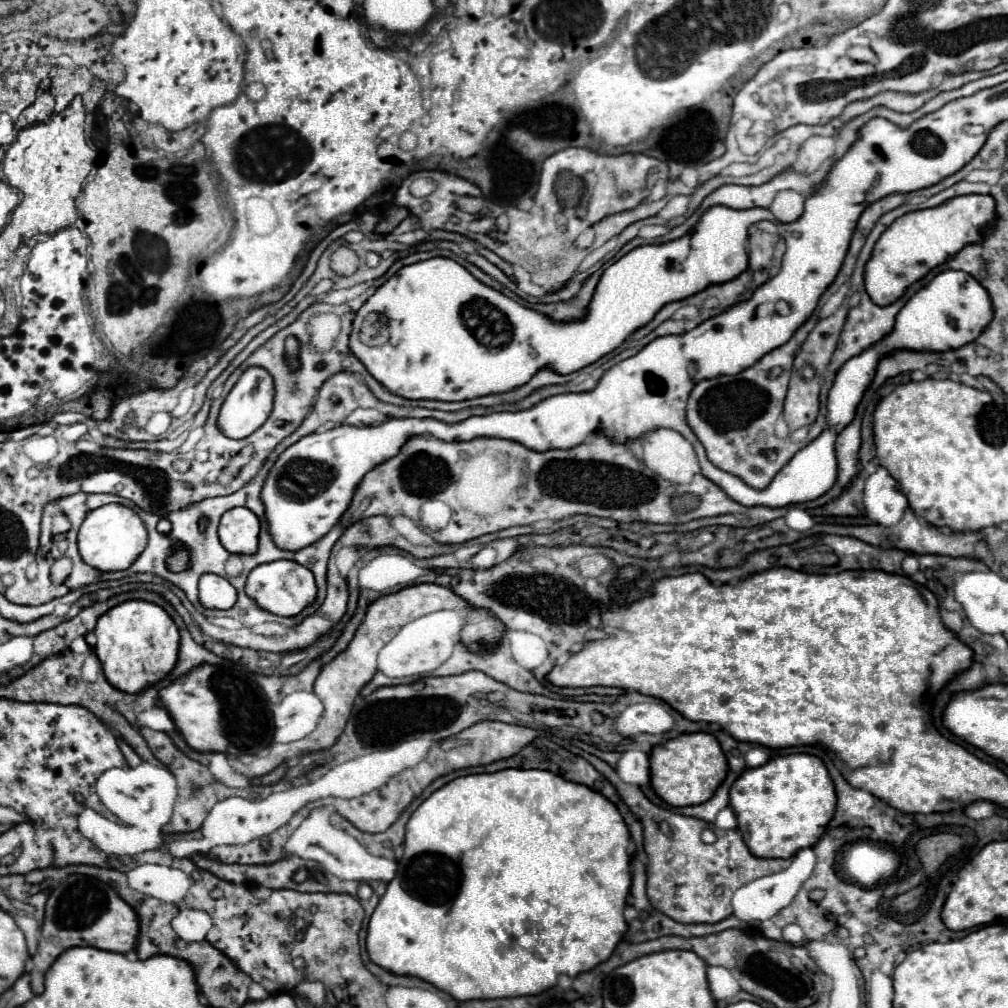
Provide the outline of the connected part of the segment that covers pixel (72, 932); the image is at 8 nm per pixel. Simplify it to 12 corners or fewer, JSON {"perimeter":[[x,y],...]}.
{"perimeter":[[70,875],[50,893],[32,991],[62,951],[136,949],[136,911],[114,887]]}

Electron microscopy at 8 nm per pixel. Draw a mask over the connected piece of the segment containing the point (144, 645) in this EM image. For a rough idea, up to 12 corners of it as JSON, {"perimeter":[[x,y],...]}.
{"perimeter":[[148,601],[106,611],[94,651],[108,683],[146,691],[178,661],[178,627]]}

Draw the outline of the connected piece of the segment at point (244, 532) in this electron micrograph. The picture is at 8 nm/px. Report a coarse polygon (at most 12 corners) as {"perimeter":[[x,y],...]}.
{"perimeter":[[246,507],[226,511],[218,525],[226,551],[258,551],[260,521]]}

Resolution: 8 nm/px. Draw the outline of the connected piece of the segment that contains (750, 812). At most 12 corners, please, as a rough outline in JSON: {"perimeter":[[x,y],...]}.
{"perimeter":[[792,753],[730,789],[756,857],[814,847],[834,817],[822,759]]}

